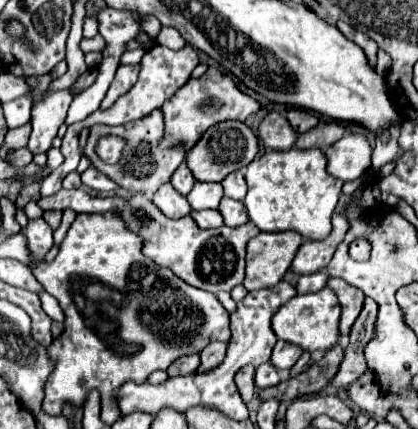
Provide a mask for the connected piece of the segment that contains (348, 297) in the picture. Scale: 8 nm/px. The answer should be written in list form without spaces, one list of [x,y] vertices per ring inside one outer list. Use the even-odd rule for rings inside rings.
[[[329,278],[327,286],[337,294],[339,304],[341,304],[341,322],[339,322],[339,332],[341,336],[347,336],[353,322],[357,320],[361,308],[363,308],[363,300],[365,294],[361,294],[361,290],[357,290],[355,286],[349,286],[345,280],[339,278]]]

